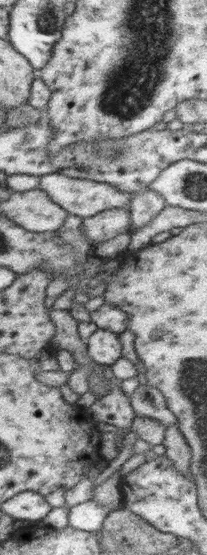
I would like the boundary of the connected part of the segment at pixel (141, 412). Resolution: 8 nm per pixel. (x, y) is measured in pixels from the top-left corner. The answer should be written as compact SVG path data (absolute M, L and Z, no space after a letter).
M148 383L139 385L130 397L136 416L156 420L166 428L177 424L176 416L167 408L165 396L156 387Z

